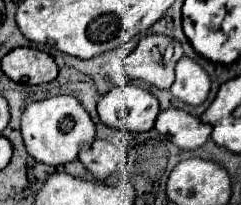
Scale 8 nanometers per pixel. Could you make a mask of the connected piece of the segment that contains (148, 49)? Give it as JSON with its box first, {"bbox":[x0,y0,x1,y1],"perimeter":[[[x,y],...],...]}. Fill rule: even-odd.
{"bbox":[125,35,183,89],"perimeter":[[[145,35],[137,43],[137,47],[127,55],[127,61],[125,61],[127,75],[131,79],[143,79],[147,83],[153,83],[159,89],[169,89],[175,81],[175,63],[181,57],[183,57],[183,49],[179,41],[167,35]],[[169,43],[175,45],[175,55],[169,61],[155,59],[153,51],[159,51],[163,55]]]}

